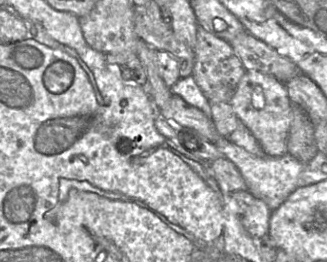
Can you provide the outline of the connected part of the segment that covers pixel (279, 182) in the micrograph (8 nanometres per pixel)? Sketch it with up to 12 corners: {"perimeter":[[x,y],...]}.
{"perimeter":[[220,137],[246,190],[277,209],[297,188],[305,164],[289,153],[255,156]]}

